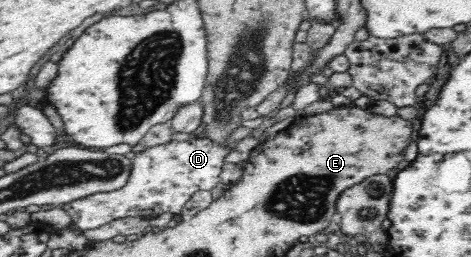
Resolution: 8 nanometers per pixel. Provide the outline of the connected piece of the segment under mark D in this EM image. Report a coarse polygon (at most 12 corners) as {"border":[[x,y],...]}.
{"border":[[170,140],[128,180],[61,204],[77,228],[180,214],[220,182],[237,143]]}

